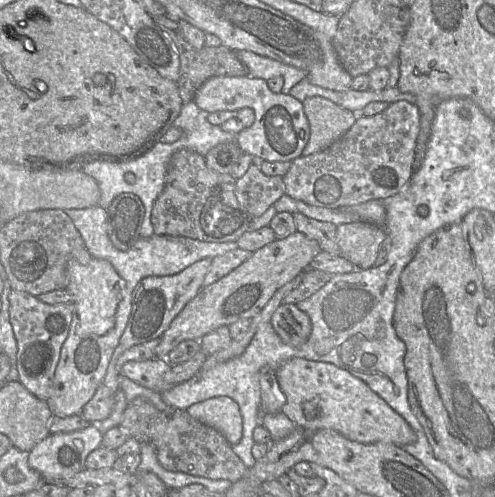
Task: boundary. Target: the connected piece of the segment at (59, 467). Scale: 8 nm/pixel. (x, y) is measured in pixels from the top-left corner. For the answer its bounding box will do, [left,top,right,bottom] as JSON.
[28,423,102,481]

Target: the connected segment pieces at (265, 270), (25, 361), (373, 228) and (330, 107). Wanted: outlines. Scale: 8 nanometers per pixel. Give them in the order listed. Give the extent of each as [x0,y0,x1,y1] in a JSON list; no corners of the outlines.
[[155,231,322,358],[9,290,72,400],[337,221,387,269],[302,96,358,156]]

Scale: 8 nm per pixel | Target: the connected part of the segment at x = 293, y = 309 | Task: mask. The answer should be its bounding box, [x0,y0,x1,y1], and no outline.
[270,303,312,347]

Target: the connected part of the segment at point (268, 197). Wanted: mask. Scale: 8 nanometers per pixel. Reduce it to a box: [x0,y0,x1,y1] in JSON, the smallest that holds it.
[236,163,284,218]

